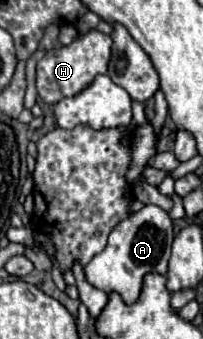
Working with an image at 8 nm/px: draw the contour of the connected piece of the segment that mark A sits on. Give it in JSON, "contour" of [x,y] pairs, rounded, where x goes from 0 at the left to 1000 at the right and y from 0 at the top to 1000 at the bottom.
{"contour":[[[724,605],[695,622],[655,628],[645,640],[606,646],[537,693],[527,729],[478,746],[438,782],[419,782],[419,817],[429,829],[517,858],[517,864],[586,864],[626,900],[655,900],[685,888],[685,864],[704,853],[704,817],[724,805],[823,805],[823,770],[842,752],[842,717],[852,717],[852,658],[793,611]]]}

